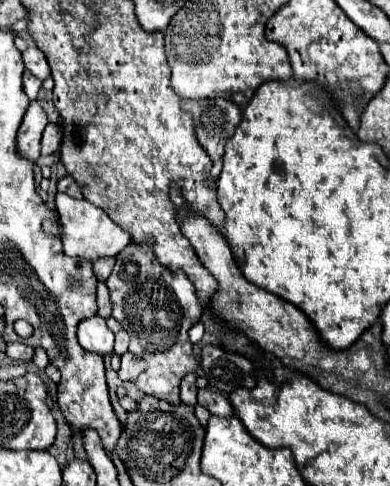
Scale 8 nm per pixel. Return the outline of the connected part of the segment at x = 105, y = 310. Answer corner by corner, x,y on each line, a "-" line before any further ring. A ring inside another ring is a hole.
99,282
97,286
97,304
99,304
99,316
109,318
111,316
111,298
109,298
109,290
105,286
105,282

